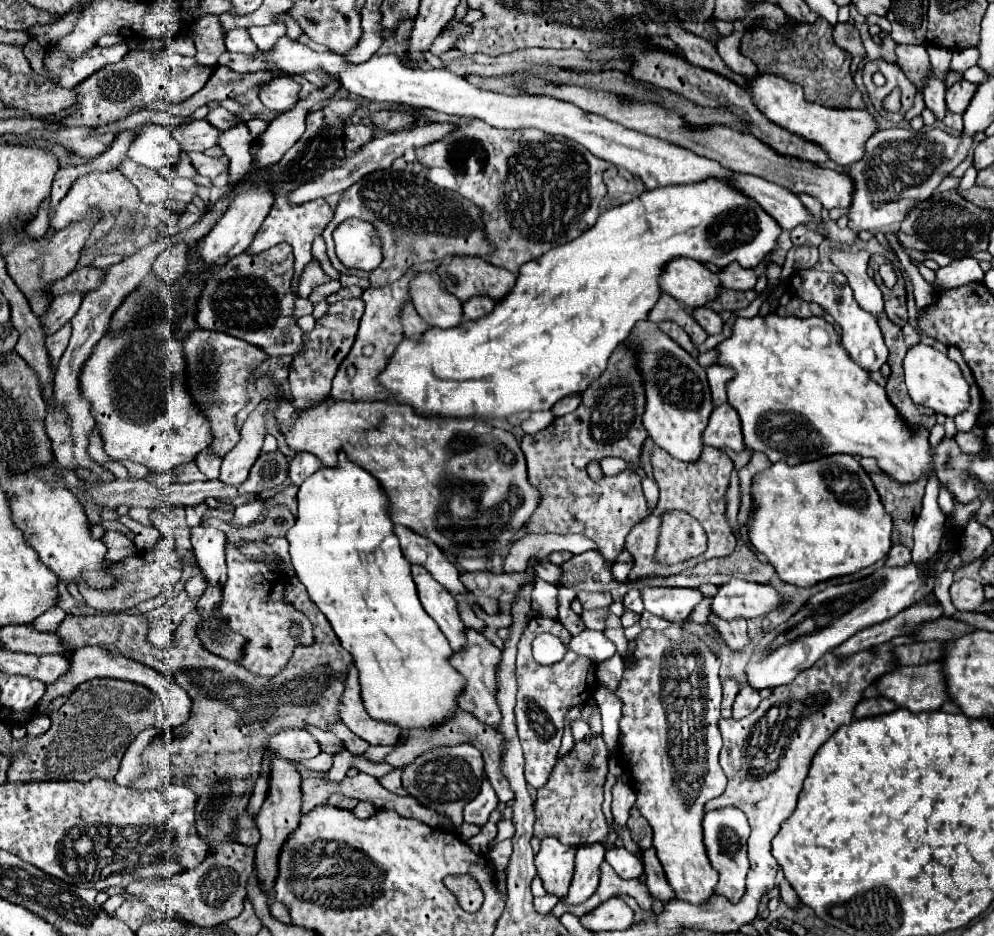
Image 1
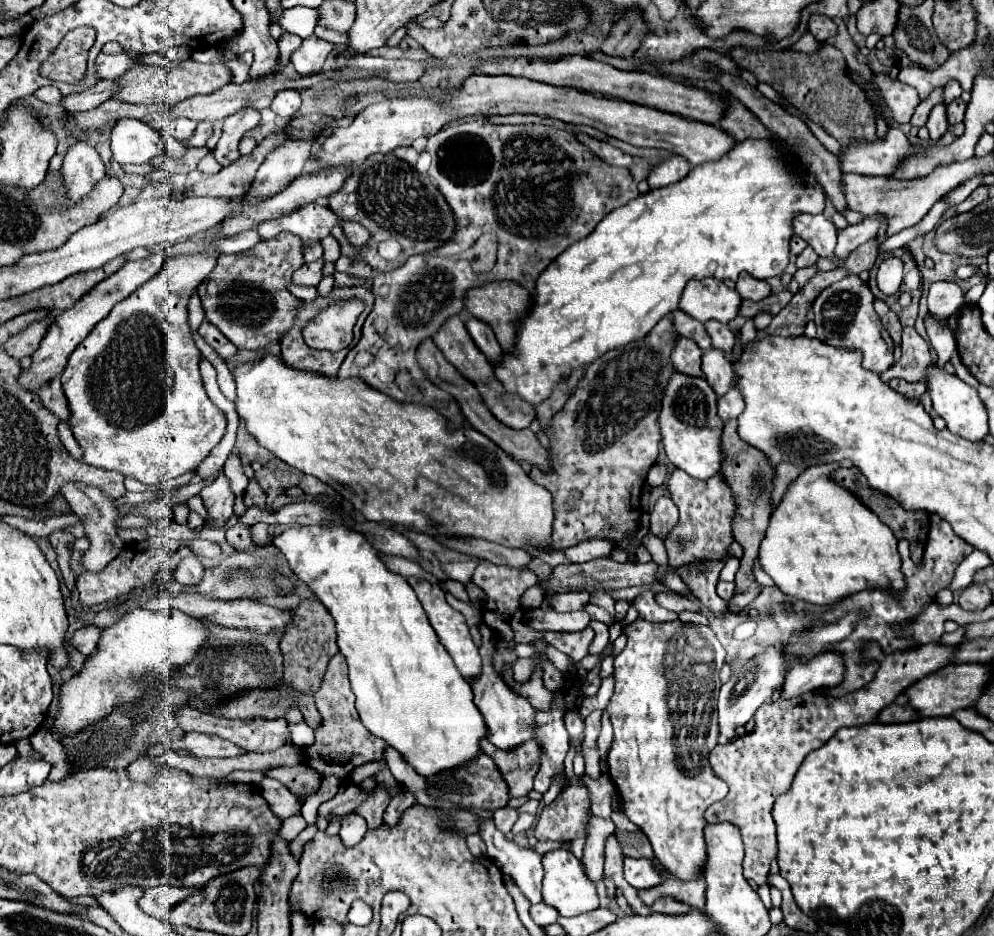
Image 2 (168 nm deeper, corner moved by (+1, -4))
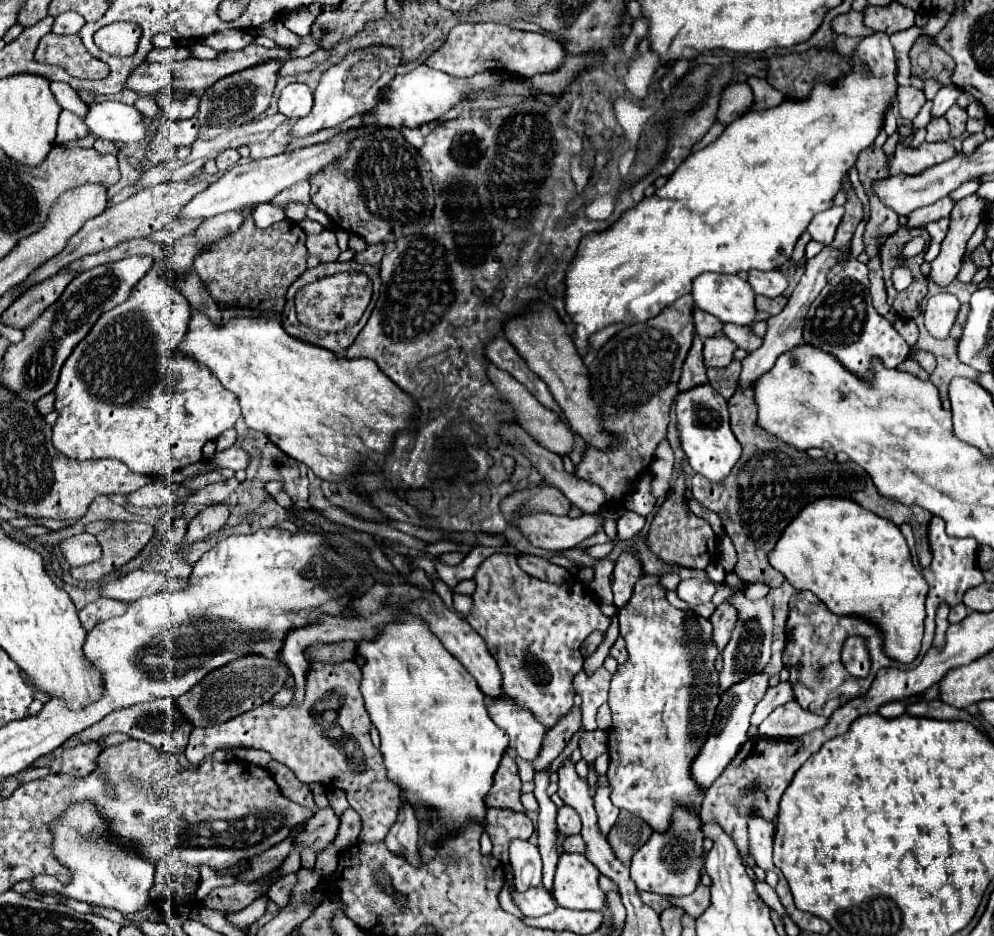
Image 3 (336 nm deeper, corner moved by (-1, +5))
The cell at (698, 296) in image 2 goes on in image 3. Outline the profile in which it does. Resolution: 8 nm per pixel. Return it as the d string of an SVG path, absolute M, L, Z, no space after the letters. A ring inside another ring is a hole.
M706 273L692 283L694 307L718 317L724 323L750 325L754 321L754 291L738 275Z

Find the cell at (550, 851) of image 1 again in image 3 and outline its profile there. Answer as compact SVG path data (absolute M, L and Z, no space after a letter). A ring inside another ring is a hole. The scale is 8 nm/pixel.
M562 853L552 887L556 903L566 909L600 911L606 895L598 887L598 875L600 871L582 853Z

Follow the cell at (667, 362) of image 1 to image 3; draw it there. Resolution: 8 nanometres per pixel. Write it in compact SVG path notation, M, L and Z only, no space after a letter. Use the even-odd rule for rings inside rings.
M708 383L692 387L690 391L680 391L676 395L676 419L678 419L676 427L678 427L680 447L690 467L696 473L704 475L708 481L720 483L730 473L742 451L738 439L730 429L726 399L718 395Z

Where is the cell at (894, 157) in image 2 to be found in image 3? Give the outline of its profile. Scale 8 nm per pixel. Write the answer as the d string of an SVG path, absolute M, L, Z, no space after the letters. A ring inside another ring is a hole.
M938 141L938 143L922 143L918 147L912 145L896 145L894 155L888 159L886 169L890 175L898 175L898 173L918 173L924 171L926 167L932 167L936 163L942 163L950 157L954 157L954 147L946 141Z

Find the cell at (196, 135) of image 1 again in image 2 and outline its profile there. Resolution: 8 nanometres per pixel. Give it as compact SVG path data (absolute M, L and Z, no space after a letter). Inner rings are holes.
M174 118L170 126L172 126L172 128L170 128L172 136L182 142L182 140L186 140L186 138L194 132L196 122L194 122L194 120L188 120L188 118Z

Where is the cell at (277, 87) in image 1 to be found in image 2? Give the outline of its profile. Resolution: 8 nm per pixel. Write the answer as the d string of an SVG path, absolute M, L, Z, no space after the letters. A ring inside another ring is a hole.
M282 90L276 94L276 98L272 100L272 110L282 116L282 118L292 118L298 114L300 110L300 94L296 90Z

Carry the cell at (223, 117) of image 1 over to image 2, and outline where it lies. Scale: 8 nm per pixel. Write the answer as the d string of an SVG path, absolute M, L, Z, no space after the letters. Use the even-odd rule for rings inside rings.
M200 122L200 124L196 126L194 134L192 134L188 140L184 140L182 144L184 144L186 148L190 148L190 146L206 146L206 142L208 142L210 136L212 136L210 124L208 124L208 122Z

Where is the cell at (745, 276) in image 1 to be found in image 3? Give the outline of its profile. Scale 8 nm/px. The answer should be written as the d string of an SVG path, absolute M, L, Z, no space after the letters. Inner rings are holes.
M754 269L748 273L748 283L752 285L756 295L764 295L764 297L778 297L788 287L788 279L780 271L758 271L758 269Z

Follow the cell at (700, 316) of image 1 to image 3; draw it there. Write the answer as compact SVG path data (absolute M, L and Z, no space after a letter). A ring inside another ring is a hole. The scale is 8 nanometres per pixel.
M724 323L722 333L724 333L730 341L734 341L740 349L744 349L744 351L748 351L748 353L752 353L754 349L758 349L758 347L762 345L762 339L756 337L750 327L734 327L734 323L728 323L728 325Z

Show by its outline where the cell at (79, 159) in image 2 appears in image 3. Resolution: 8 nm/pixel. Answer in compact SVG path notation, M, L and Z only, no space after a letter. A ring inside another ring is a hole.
M62 111L60 119L58 119L58 135L56 135L56 143L70 143L70 141L78 141L84 139L90 131L86 131L86 123L76 117L70 111Z

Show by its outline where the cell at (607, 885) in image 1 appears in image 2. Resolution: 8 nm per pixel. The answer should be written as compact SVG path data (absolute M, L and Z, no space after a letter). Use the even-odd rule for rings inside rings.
M668 878L662 886L640 892L640 898L649 907L662 896L672 897L674 900L680 900L680 902L700 910L700 908L704 908L704 902L706 902L706 884L702 878L694 880L694 882L680 882L680 880Z

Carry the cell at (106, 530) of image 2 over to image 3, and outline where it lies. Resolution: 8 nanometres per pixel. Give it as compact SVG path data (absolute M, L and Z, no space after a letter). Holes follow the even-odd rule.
M80 533L70 539L64 539L60 543L60 549L72 567L90 565L102 557L102 547L96 535L90 535L90 533Z

